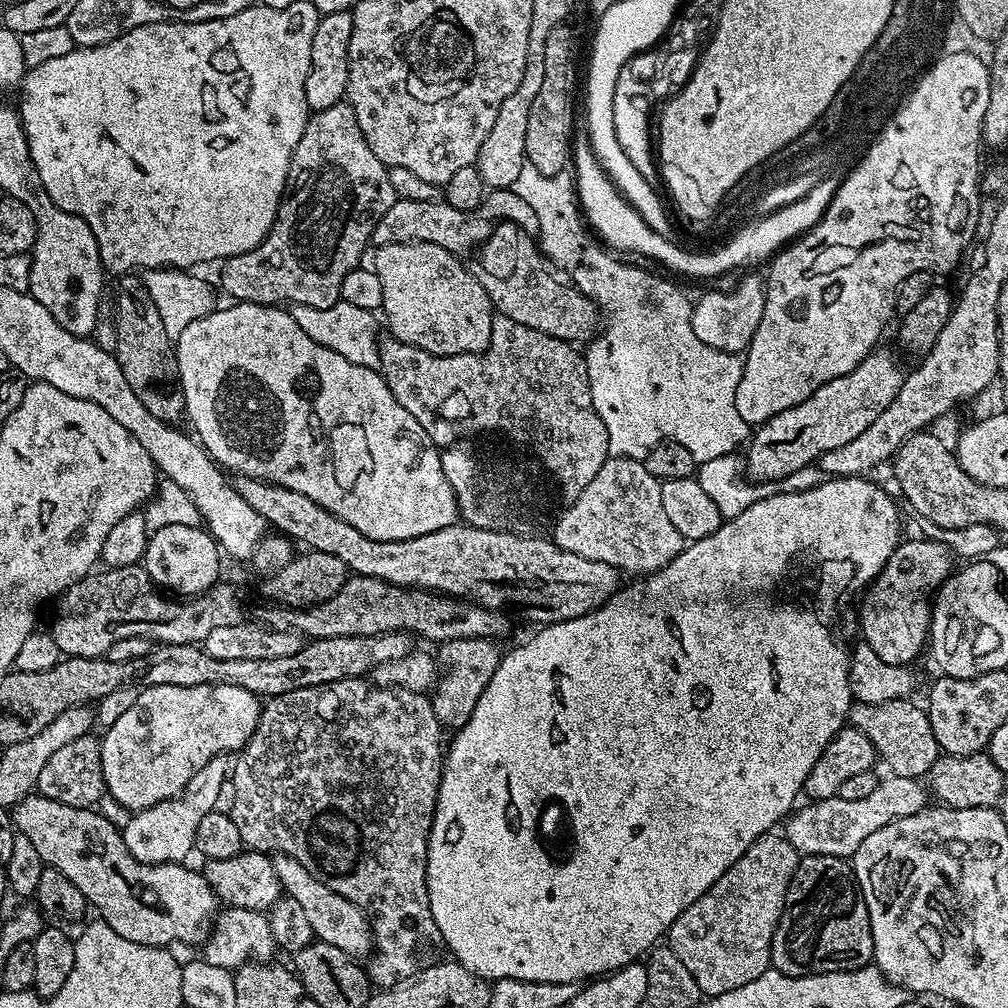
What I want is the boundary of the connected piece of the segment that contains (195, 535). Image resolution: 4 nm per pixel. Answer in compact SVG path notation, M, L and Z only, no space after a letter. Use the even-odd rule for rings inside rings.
M171 524L162 526L162 530L149 535L142 567L147 570L148 577L161 589L186 597L196 596L217 583L218 576L208 572L208 568L218 567L220 560L222 561L222 553L216 541L203 527Z

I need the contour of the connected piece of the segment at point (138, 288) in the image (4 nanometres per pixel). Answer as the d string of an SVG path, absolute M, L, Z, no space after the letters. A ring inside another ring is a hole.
M124 274L116 284L116 348L114 355L122 374L126 374L126 382L130 382L130 390L162 422L176 426L186 416L186 405L184 402L184 391L180 389L180 375L178 374L178 358L176 357L176 345L162 324L162 317L158 314L158 308L150 298L141 277L136 274Z

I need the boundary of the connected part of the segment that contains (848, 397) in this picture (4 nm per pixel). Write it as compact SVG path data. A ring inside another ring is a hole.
M884 347L873 350L850 374L818 386L806 402L790 406L790 410L782 410L782 414L774 414L774 418L759 425L747 445L747 475L756 480L784 480L798 470L815 465L826 450L838 450L838 446L854 442L894 402L906 375L895 354Z

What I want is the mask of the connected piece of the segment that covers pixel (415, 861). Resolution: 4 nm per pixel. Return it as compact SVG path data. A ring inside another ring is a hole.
M353 678L351 680L339 680L338 682L330 682L322 686L306 686L306 690L290 690L290 694L282 694L281 696L271 697L260 709L260 721L254 730L254 734L244 745L240 756L234 760L234 779L238 782L258 782L259 780L276 780L279 783L290 782L296 786L296 805L293 808L266 808L259 802L242 803L240 805L231 805L230 815L233 822L238 822L238 830L242 830L242 838L245 845L249 849L257 852L266 852L269 854L279 854L281 856L289 856L298 862L302 862L302 866L306 866L306 870L310 870L310 874L314 874L314 878L318 878L318 882L326 882L326 886L330 886L330 890L334 890L338 894L342 894L342 898L346 898L350 902L354 902L354 906L358 906L364 911L368 917L368 923L372 926L372 939L374 941L376 960L369 959L366 964L366 971L369 981L377 989L394 988L399 984L412 980L420 972L425 972L430 966L441 963L442 957L445 955L446 949L444 939L438 930L438 922L434 922L434 914L430 914L430 898L428 897L428 887L426 886L426 862L428 861L428 839L430 838L430 830L432 829L432 819L434 818L434 810L436 809L436 799L438 798L438 790L440 789L440 774L442 771L442 744L440 748L440 732L442 733L442 725L440 720L434 714L434 706L431 699L423 692L411 692L410 689L403 686L377 686L375 683L369 682L364 678Z

